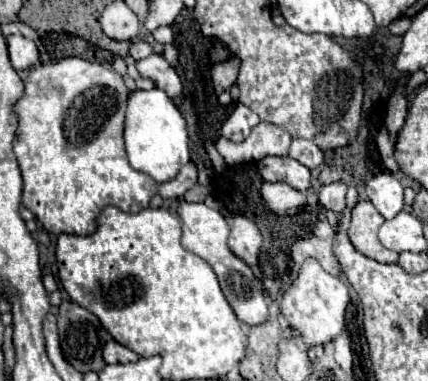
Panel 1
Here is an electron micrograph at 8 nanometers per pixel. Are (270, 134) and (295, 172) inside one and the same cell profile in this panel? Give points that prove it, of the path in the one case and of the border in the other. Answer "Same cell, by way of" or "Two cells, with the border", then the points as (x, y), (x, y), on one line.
Two cells, with the border (256, 163), (258, 163), (261, 159), (264, 159), (268, 156), (284, 157), (288, 154)

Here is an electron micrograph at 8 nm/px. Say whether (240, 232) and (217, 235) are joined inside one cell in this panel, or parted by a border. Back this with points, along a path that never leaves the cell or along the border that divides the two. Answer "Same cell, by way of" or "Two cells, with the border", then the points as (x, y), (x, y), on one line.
Two cells, with the border (225, 215), (230, 227), (228, 244), (231, 251), (237, 257), (252, 265), (252, 268), (256, 269)

